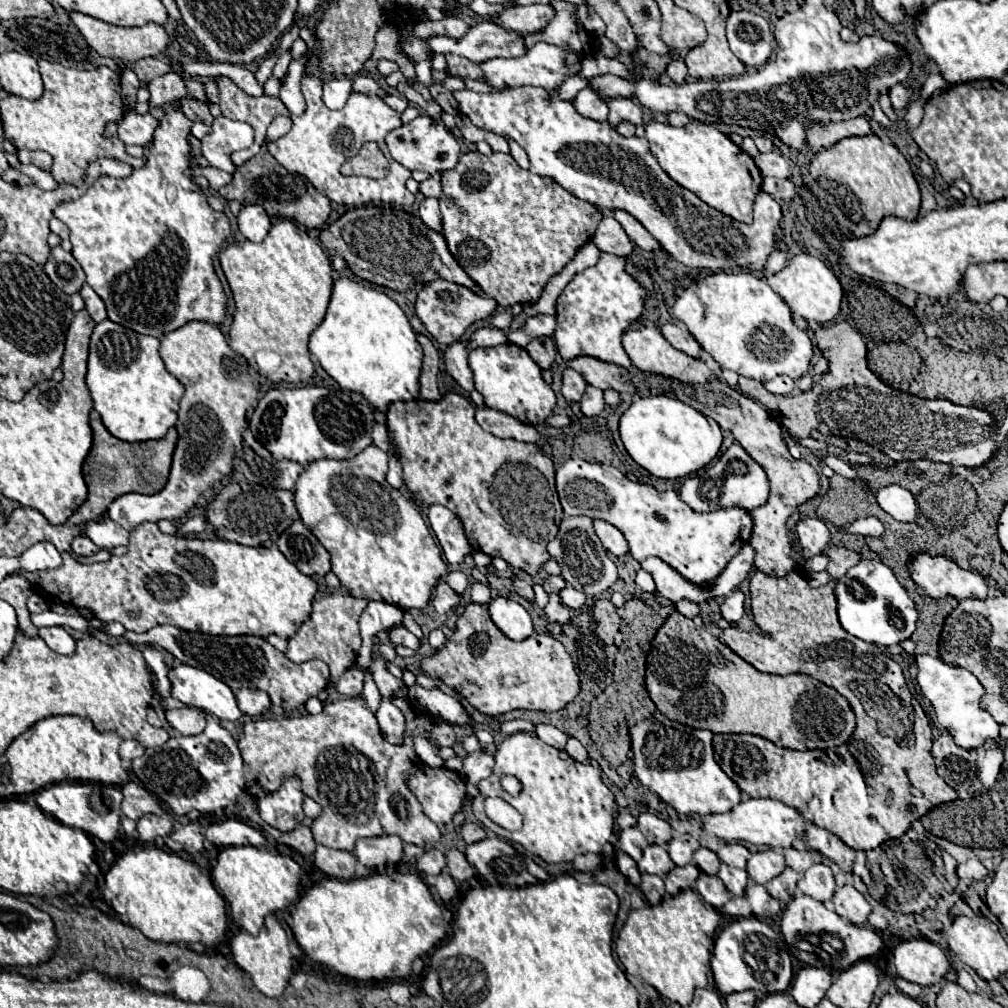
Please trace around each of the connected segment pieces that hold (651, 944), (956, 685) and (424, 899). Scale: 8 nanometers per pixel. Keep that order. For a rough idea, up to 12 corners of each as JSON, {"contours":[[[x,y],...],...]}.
{"contours":[[[695,890],[631,910],[627,974],[685,1006],[707,986],[719,912]],[[917,654],[917,684],[957,746],[1005,740],[969,670]],[[419,874],[323,878],[295,906],[311,960],[407,976],[447,934]]]}

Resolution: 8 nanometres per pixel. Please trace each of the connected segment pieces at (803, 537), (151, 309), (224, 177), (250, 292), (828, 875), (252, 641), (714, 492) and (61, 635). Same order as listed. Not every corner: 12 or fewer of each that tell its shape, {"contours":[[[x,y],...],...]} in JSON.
{"contours":[[[817,516],[795,524],[799,546],[813,556],[831,542],[827,522]],[[171,104],[143,168],[53,212],[109,320],[221,324],[231,226]],[[213,166],[197,168],[189,174],[203,174],[213,190],[227,186],[233,180],[229,172]],[[295,222],[219,252],[229,346],[309,382],[333,268]],[[813,864],[797,882],[803,894],[819,902],[835,892],[831,868]],[[171,624],[125,632],[233,690],[293,710],[329,686],[323,660],[291,662],[261,636]],[[735,442],[685,478],[697,512],[767,502],[763,468]],[[61,626],[39,628],[39,636],[59,654],[71,654],[75,640]]]}

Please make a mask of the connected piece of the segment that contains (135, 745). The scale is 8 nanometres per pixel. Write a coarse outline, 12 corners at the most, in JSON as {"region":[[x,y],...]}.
{"region":[[125,740],[119,754],[125,760],[135,760],[143,754],[137,740]]}

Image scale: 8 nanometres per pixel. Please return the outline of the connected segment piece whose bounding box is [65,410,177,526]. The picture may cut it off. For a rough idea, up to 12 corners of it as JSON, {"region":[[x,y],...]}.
{"region":[[91,410],[83,464],[85,504],[65,522],[103,516],[129,492],[157,494],[169,480],[177,430],[123,442]]}

